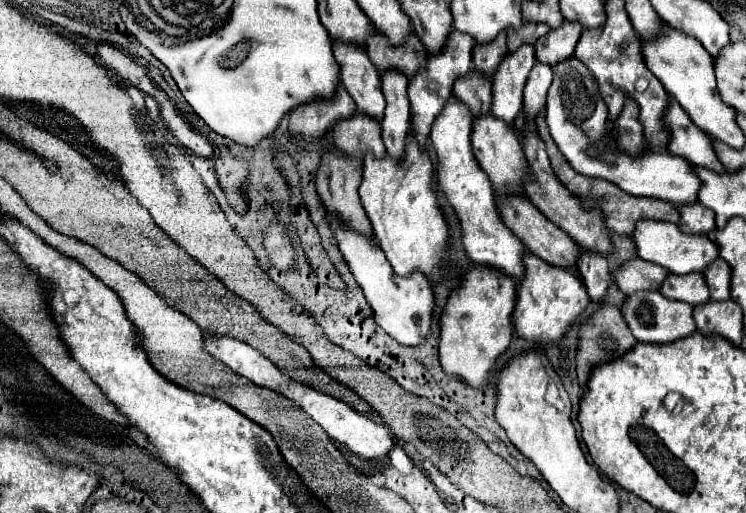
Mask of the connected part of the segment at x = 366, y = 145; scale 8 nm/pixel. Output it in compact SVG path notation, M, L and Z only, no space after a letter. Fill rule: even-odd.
M352 115L352 119L344 119L344 123L336 123L332 129L334 145L342 153L364 157L366 151L372 151L376 157L384 157L386 147L380 137L380 123L370 115Z

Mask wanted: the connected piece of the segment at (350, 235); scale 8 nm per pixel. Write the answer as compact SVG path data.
M326 213L324 219L336 237L336 245L346 265L350 267L350 273L362 287L366 301L374 311L376 323L402 345L422 343L430 333L430 319L432 319L432 307L434 307L434 295L428 285L428 279L424 279L424 275L406 275L406 277L396 275L384 251L376 243L376 237L366 237L354 231L334 213Z

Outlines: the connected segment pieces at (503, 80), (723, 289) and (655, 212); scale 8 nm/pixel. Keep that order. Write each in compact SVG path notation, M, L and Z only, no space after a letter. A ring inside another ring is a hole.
M520 47L520 51L512 51L508 55L504 55L504 63L500 63L500 67L496 69L496 75L492 75L492 115L506 121L508 125L514 125L516 115L520 113L522 107L522 89L526 85L528 73L534 67L536 57L534 57L534 49L532 47Z
M716 259L716 263L712 263L712 267L708 267L708 271L702 275L706 277L710 299L730 299L730 265L724 259Z
M544 111L540 113L540 117L536 117L538 123L538 133L546 143L546 151L552 163L552 169L556 171L556 177L560 179L560 183L564 183L564 187L568 187L568 191L572 191L574 195L584 195L584 199L588 199L588 207L598 207L600 211L604 211L604 223L608 223L608 229L620 235L632 235L634 231L634 223L640 219L654 219L654 221L670 221L670 223L678 223L678 211L672 207L672 203L660 201L660 199L646 199L646 197L634 197L624 193L620 187L616 187L614 183L606 181L606 179L596 179L596 177L584 177L580 173L576 173L572 169L572 165L564 159L564 155L560 153L560 149L556 147L554 139L550 137L548 125L544 121Z

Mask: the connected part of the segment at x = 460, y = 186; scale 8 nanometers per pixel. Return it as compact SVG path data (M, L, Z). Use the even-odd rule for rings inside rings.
M454 95L450 97L448 105L440 111L440 115L432 123L430 141L438 157L438 187L450 201L452 209L458 215L460 227L462 227L462 245L468 253L468 257L474 263L498 267L506 275L514 279L522 279L524 275L524 255L528 249L524 243L502 223L496 201L492 195L492 185L488 175L480 169L480 165L474 159L472 147L470 147L470 133L472 133L472 111L468 111Z

